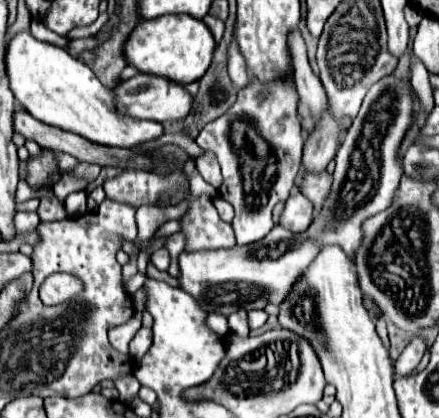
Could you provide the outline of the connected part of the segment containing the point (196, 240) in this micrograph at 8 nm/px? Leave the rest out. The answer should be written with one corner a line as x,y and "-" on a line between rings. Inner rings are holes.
201,197
191,203
187,215
183,215
181,231
187,235
187,249
227,249
235,245
233,227
217,215
209,197

